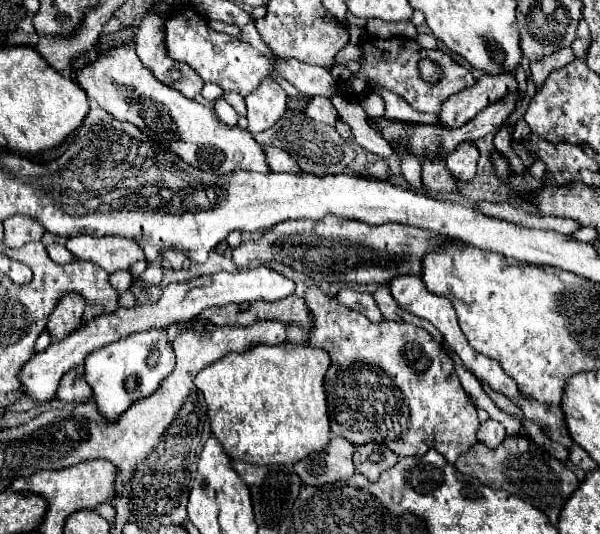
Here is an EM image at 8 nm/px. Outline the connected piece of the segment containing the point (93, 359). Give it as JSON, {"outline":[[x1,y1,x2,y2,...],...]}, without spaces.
{"outline":[[146,330,90,352,84,360,84,368,84,376,92,388,92,400,96,402,100,416,106,422,116,422,136,400,142,400,160,388,160,382,174,368,174,352,166,332]]}

